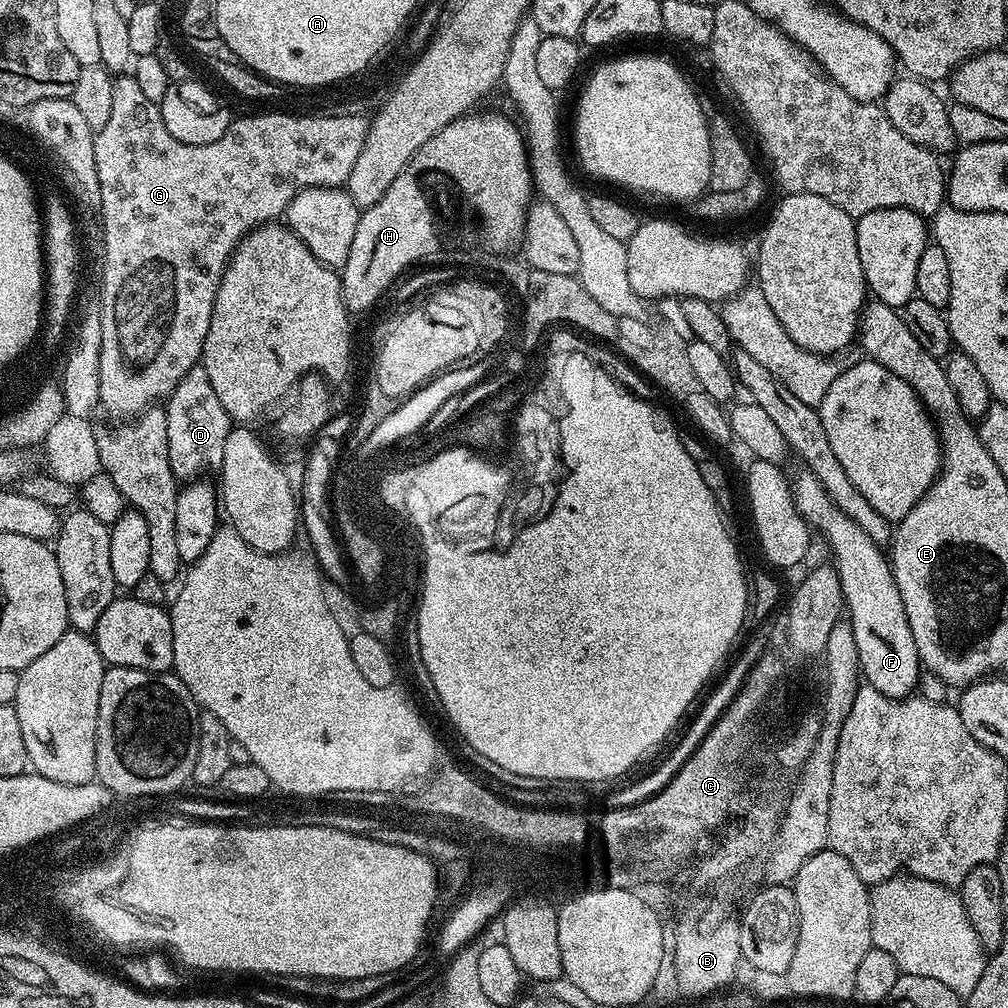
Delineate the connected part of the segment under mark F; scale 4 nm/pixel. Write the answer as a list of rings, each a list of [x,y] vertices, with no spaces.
[[[800,470],[796,480],[794,476],[790,485],[792,497],[796,500],[796,506],[804,521],[827,539],[831,552],[830,558],[839,574],[842,586],[846,616],[852,622],[854,642],[858,642],[860,671],[867,687],[886,694],[892,700],[903,700],[913,695],[920,682],[922,665],[918,650],[914,646],[914,634],[910,634],[910,626],[906,618],[906,610],[902,606],[902,598],[898,594],[898,586],[894,582],[891,563],[886,559],[885,553],[884,556],[880,553],[883,552],[881,547],[873,543],[870,536],[862,530],[862,526],[857,526],[850,518],[846,518],[846,514],[842,514],[842,510],[838,510],[838,506],[834,506],[834,502],[826,494],[822,482],[818,482],[818,478],[814,478],[812,472]]]

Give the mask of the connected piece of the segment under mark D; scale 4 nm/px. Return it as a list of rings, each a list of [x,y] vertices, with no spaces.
[[[196,365],[187,372],[182,382],[175,387],[165,406],[167,414],[167,450],[171,472],[181,481],[201,477],[202,472],[219,471],[222,462],[222,450],[226,438],[232,432],[234,422],[228,414],[218,394],[210,385],[210,378],[201,365]]]

